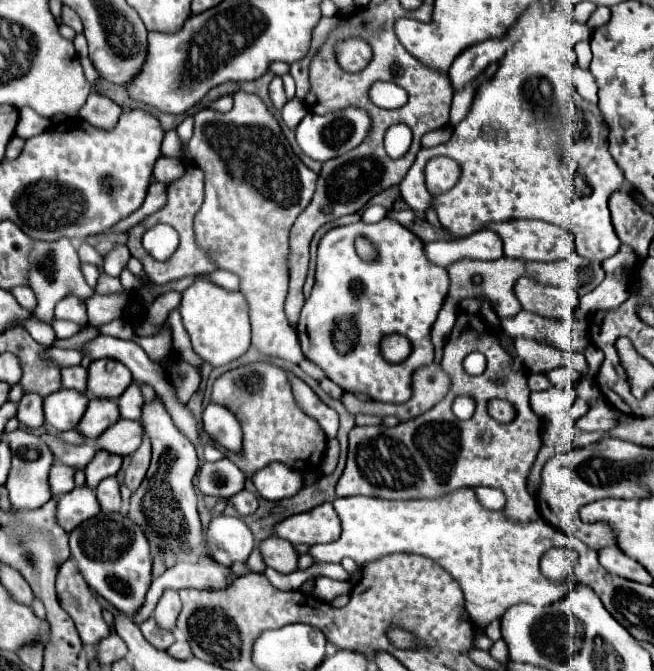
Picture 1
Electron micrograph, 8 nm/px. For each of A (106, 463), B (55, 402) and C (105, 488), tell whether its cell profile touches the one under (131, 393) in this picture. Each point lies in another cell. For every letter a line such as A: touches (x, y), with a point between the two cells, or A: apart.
A: apart
B: apart
C: apart

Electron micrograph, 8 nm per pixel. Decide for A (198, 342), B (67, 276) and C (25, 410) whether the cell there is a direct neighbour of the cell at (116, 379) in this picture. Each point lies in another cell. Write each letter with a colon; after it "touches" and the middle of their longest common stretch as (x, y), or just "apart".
A: apart
B: apart
C: apart

